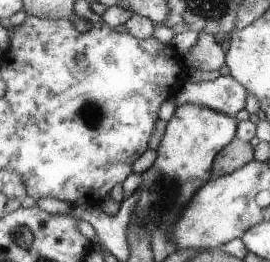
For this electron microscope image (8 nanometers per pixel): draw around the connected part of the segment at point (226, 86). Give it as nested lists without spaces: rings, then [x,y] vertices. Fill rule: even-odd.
[[[231,73],[218,76],[215,80],[207,80],[191,84],[185,82],[179,92],[174,95],[178,105],[196,104],[236,117],[249,98],[249,91]]]

